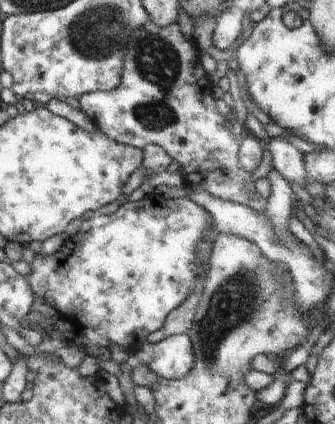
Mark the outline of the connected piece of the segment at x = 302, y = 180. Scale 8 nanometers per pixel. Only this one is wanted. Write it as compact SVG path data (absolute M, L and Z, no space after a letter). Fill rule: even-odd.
M280 137L270 138L266 147L271 153L271 163L289 183L297 183L301 187L307 183L308 175L303 163L303 154L296 149L287 139Z

